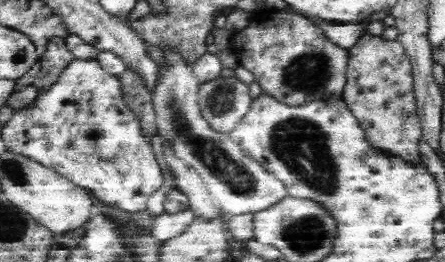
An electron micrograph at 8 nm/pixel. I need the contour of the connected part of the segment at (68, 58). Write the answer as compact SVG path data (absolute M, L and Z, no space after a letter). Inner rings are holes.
M52 36L40 54L42 68L32 85L38 89L49 86L73 59L74 54L66 47L64 38Z

